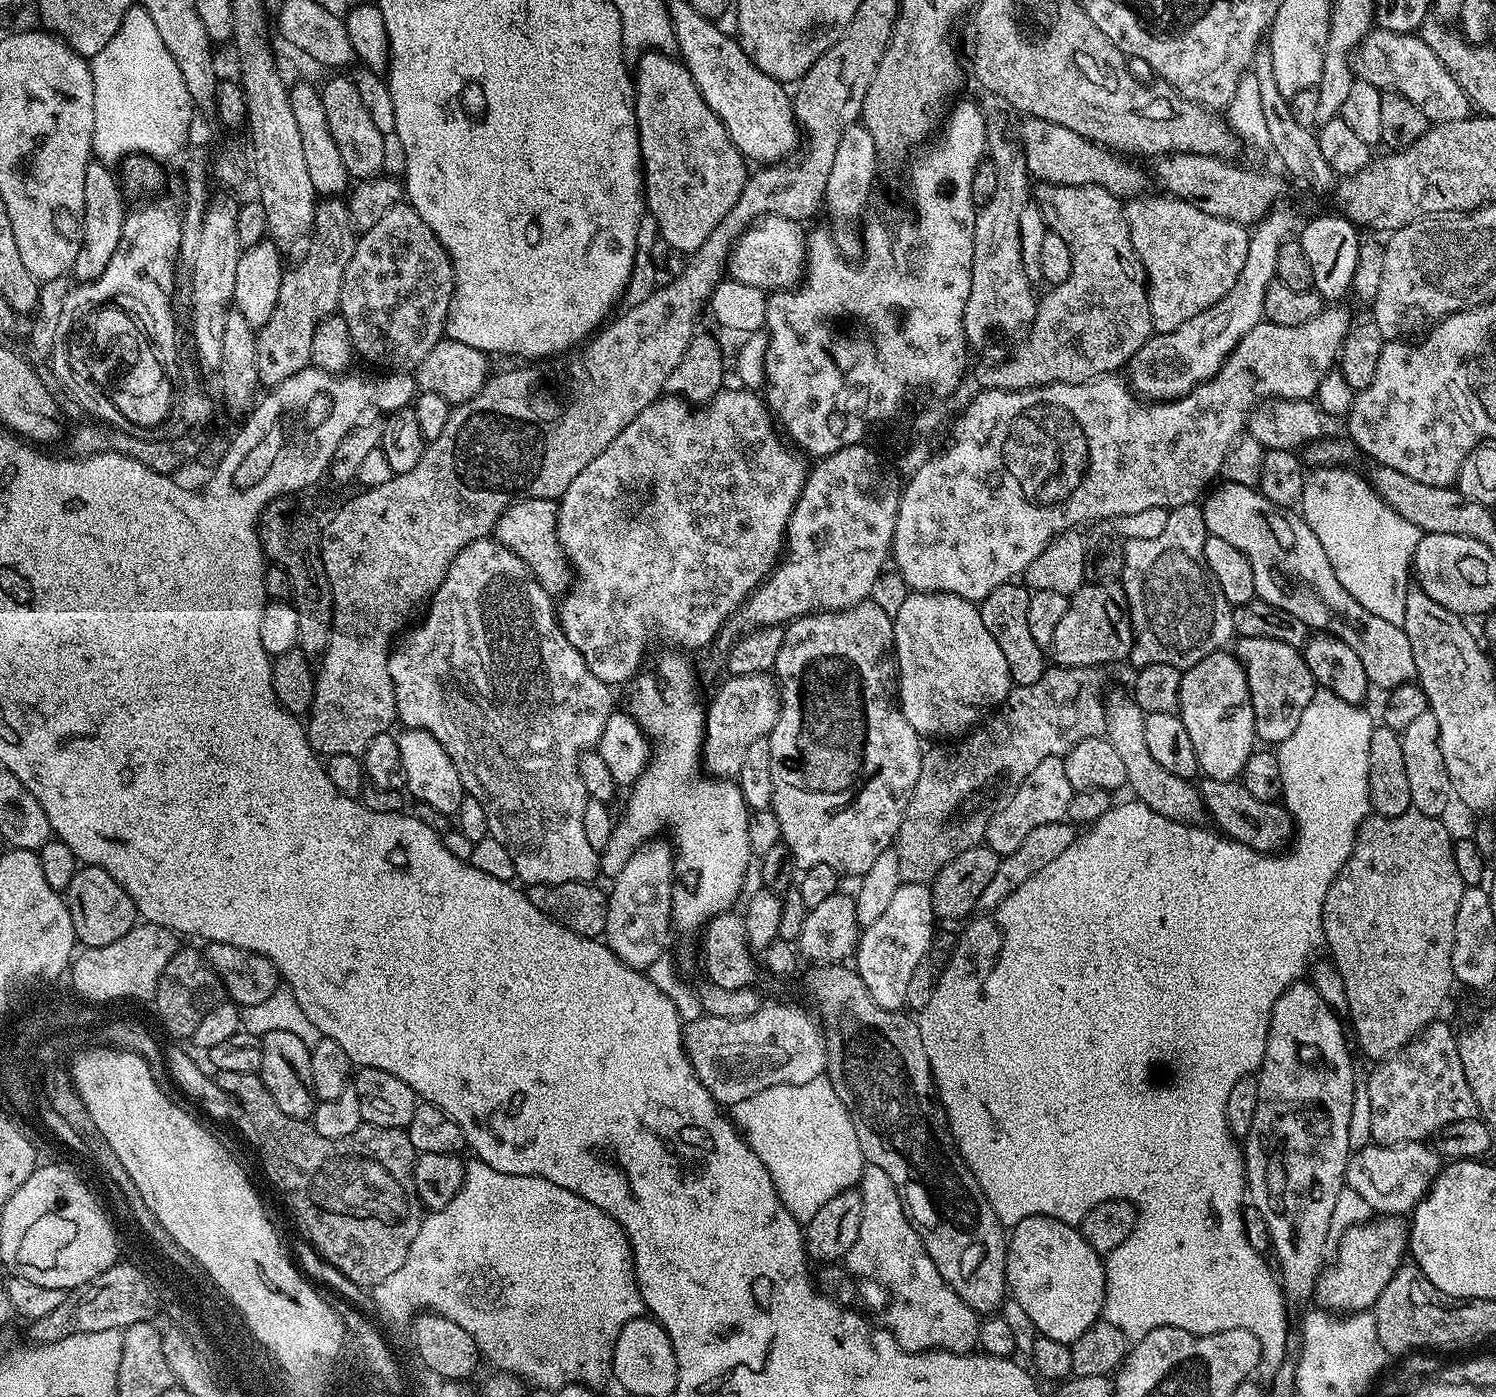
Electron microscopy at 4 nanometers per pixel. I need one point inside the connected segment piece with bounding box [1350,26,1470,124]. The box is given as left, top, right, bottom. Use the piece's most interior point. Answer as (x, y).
(1400, 62)

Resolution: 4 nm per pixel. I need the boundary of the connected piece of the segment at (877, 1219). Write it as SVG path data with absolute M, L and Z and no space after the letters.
M865 1163L864 1173L860 1175L858 1191L862 1198L862 1226L858 1226L858 1242L850 1246L846 1257L846 1267L853 1277L861 1281L874 1280L887 1290L890 1299L888 1309L884 1312L883 1323L893 1338L904 1347L905 1352L927 1352L943 1350L945 1352L970 1352L977 1347L980 1338L980 1320L978 1314L938 1274L938 1266L926 1254L926 1246L918 1238L911 1220L905 1212L898 1190L894 1190L894 1182L890 1177L878 1170L878 1166Z

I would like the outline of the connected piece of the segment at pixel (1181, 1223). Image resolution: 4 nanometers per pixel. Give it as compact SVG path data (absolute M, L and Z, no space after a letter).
M1318 690L1314 694L1310 706L1306 706L1306 710L1302 710L1302 719L1299 720L1298 727L1294 729L1294 734L1290 734L1290 738L1286 738L1286 742L1282 742L1275 749L1278 766L1282 770L1282 782L1284 783L1282 803L1292 815L1296 827L1294 839L1287 850L1281 851L1279 855L1256 852L1253 848L1247 848L1244 844L1229 840L1215 831L1212 831L1213 833L1207 832L1207 827L1195 824L1179 824L1177 820L1171 820L1154 810L1150 810L1150 806L1146 806L1141 800L1135 798L1128 798L1125 804L1113 803L1108 812L1098 817L1087 830L1081 831L1075 842L1066 850L1062 850L1062 854L1058 854L1058 858L1054 858L1054 862L1050 862L1050 866L1042 866L1042 870L1038 870L1038 874L1026 878L1026 882L1022 882L1022 886L1018 886L1012 893L1005 896L995 908L980 914L984 916L978 917L979 915L977 915L967 921L967 924L969 923L968 929L964 933L962 931L959 933L954 954L950 958L946 970L940 976L940 981L936 983L934 994L930 994L930 1002L926 1002L926 1006L919 1009L918 1023L924 1039L928 1065L932 1067L934 1092L940 1101L941 1108L948 1115L948 1127L952 1134L952 1141L955 1142L960 1156L964 1159L964 1165L974 1174L978 1186L982 1186L982 1194L986 1194L986 1198L990 1202L994 1214L998 1214L1001 1224L1011 1226L1022 1222L1022 1218L1049 1216L1062 1221L1063 1224L1076 1226L1079 1225L1082 1218L1086 1218L1086 1214L1090 1214L1090 1210L1094 1210L1094 1206L1098 1206L1098 1202L1128 1200L1136 1207L1138 1213L1136 1225L1130 1234L1130 1238L1126 1238L1122 1249L1124 1268L1128 1272L1134 1271L1135 1268L1148 1268L1148 1276L1120 1276L1117 1280L1105 1279L1104 1310L1102 1313L1103 1319L1108 1320L1114 1326L1118 1326L1118 1330L1124 1332L1129 1341L1140 1340L1146 1333L1155 1328L1177 1328L1178 1330L1186 1330L1195 1336L1205 1336L1222 1330L1238 1330L1241 1328L1242 1330L1250 1330L1254 1334L1254 1338L1258 1338L1260 1358L1265 1365L1276 1364L1284 1356L1284 1347L1288 1344L1288 1332L1284 1329L1286 1301L1279 1279L1274 1275L1273 1269L1271 1272L1260 1261L1263 1260L1261 1253L1256 1252L1254 1246L1250 1246L1250 1242L1244 1233L1243 1207L1246 1203L1246 1173L1241 1149L1239 1147L1232 1148L1234 1137L1226 1126L1226 1098L1229 1096L1230 1090L1234 1090L1234 1082L1238 1082L1244 1076L1253 1075L1259 1069L1266 1054L1266 1038L1268 1037L1268 1027L1274 1010L1274 1002L1278 1002L1280 995L1292 984L1305 979L1310 968L1310 961L1317 955L1317 953L1315 954L1316 947L1321 947L1324 944L1322 906L1326 902L1326 894L1330 890L1338 870L1342 870L1346 858L1350 858L1352 847L1356 841L1356 833L1359 832L1360 825L1368 819L1372 806L1368 793L1368 771L1370 770L1370 734L1374 727L1374 721L1366 709L1367 707L1364 706L1342 702L1342 698L1338 698L1338 694L1333 692Z

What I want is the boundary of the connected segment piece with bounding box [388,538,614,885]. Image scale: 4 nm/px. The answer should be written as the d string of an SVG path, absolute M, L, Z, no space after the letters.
M485 538L470 542L450 562L444 575L444 581L438 590L427 601L428 617L405 638L393 647L392 655L388 657L390 678L394 682L394 698L396 699L396 720L404 728L424 728L438 740L450 754L454 766L460 775L467 795L478 798L482 802L482 810L486 810L488 835L492 836L506 850L510 850L510 858L514 858L514 870L517 877L525 885L529 884L561 884L562 882L592 882L597 879L601 857L590 846L582 826L582 810L586 810L590 799L586 786L578 774L578 762L583 752L595 749L600 743L602 726L606 726L606 718L614 710L612 704L613 689L604 684L586 666L582 654L570 646L570 638L560 625L557 605L554 598L538 582L536 575L506 546L502 546L495 538Z

